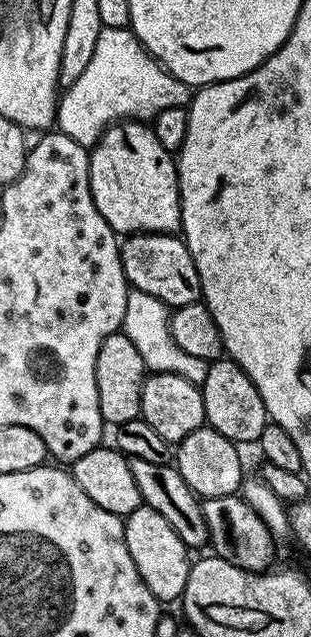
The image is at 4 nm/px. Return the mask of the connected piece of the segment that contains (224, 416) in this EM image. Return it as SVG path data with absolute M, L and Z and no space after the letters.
M219 359L209 362L208 375L203 379L200 388L204 399L206 425L209 428L235 443L257 442L268 423L264 399L260 399L260 391L256 391L252 379L244 375L244 371L235 361Z

